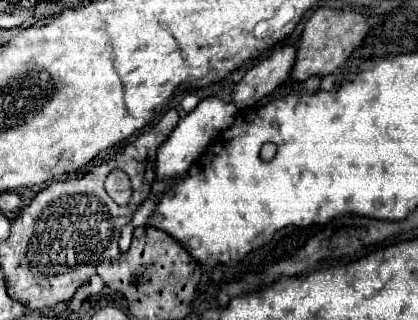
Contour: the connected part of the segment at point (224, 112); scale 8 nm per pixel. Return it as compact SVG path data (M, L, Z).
M205 97L191 113L187 113L183 119L179 119L177 127L171 131L171 135L157 149L155 177L159 181L163 181L163 179L173 179L173 177L179 177L179 175L187 173L187 169L191 167L191 163L197 161L207 151L207 147L213 143L213 139L221 131L225 131L227 127L231 127L231 123L235 121L237 111L239 109L235 105L225 103L219 97Z

